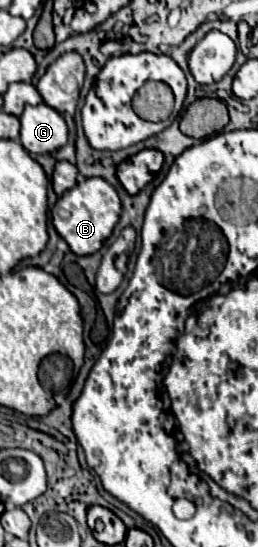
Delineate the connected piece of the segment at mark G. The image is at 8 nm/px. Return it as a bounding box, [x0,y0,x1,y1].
[20,103,68,155]

